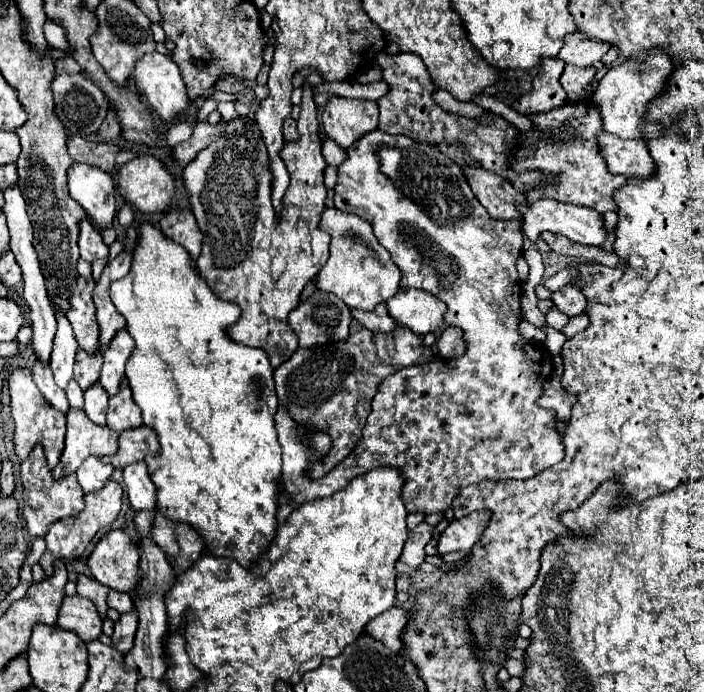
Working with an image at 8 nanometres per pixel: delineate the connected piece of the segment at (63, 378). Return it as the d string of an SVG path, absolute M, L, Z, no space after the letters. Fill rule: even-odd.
M56 312L56 320L58 320L58 330L56 330L56 336L54 336L50 370L54 372L56 384L62 390L66 390L68 382L72 380L72 366L74 366L74 358L76 358L76 352L78 352L78 342L74 340L72 326L62 312Z

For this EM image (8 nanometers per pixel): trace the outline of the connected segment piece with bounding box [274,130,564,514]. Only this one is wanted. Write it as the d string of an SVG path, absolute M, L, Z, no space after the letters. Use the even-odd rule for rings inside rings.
M374 130L372 134L360 138L356 146L346 148L346 154L348 158L338 166L338 182L334 186L336 208L352 212L372 224L378 242L390 252L394 264L402 270L402 288L420 288L446 302L448 312L444 314L444 322L464 330L466 354L458 360L433 358L426 364L402 368L388 376L372 400L372 412L356 450L352 450L352 454L348 454L348 458L344 458L344 462L340 462L340 466L328 474L328 478L320 478L320 482L304 478L302 464L307 464L312 450L319 452L323 445L327 445L327 435L302 437L296 430L296 422L288 418L288 410L280 406L274 422L282 448L284 490L296 504L304 504L346 488L352 478L374 468L394 466L406 480L406 510L434 514L452 508L454 498L464 486L478 484L482 480L524 480L558 464L564 458L564 444L560 442L556 414L536 404L542 384L554 370L550 368L550 352L546 346L526 340L518 328L522 322L522 286L518 282L516 260L522 256L522 222L490 218L490 214L472 194L462 168L434 146L418 146L404 136L402 156L398 136ZM390 148L398 150L400 158L394 162L394 166L384 170L382 150Z

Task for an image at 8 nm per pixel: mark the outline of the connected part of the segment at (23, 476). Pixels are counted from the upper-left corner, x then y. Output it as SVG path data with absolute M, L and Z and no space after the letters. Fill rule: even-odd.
M36 446L30 456L22 462L22 470L20 470L20 480L22 480L22 500L24 500L24 510L22 516L26 520L28 526L28 534L32 540L46 536L48 528L62 518L74 518L76 514L80 514L84 510L84 492L76 480L76 474L70 474L62 480L54 480L52 472L48 470L44 452L40 446Z

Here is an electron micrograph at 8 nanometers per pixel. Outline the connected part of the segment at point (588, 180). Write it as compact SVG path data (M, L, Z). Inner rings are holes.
M568 102L544 114L532 114L532 122L536 124L536 130L522 134L522 144L514 152L512 168L516 172L524 172L524 170L560 172L560 184L556 186L546 184L534 188L532 192L526 192L528 204L540 198L552 198L566 204L588 206L600 214L608 210L616 210L612 192L620 188L626 182L626 178L610 174L606 162L600 156L596 138L602 132L602 118L596 106L592 102Z

